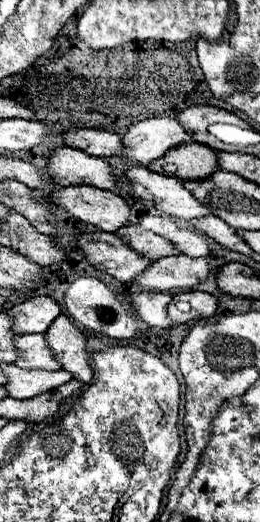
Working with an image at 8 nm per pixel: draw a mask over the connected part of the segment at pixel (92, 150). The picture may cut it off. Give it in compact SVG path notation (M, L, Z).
M70 128L62 134L62 142L70 148L78 148L92 156L114 156L122 148L122 138L106 130L90 128Z

